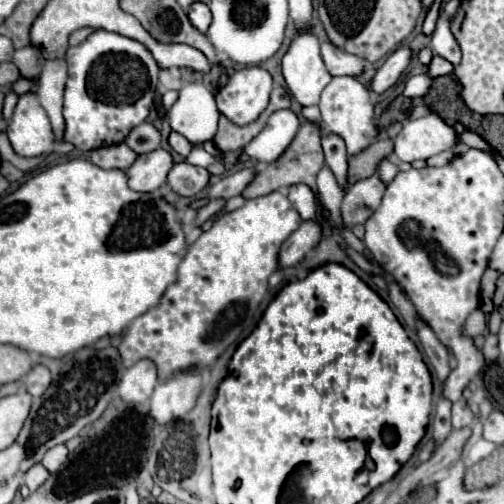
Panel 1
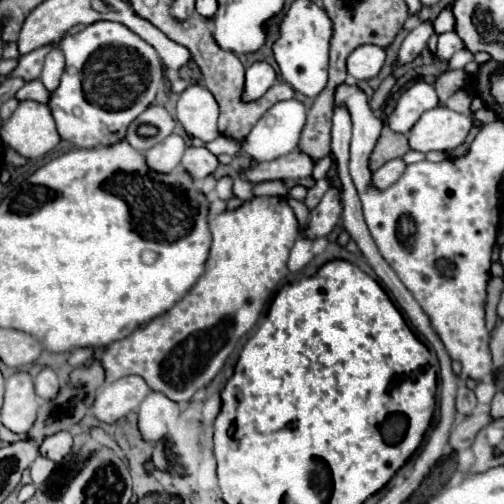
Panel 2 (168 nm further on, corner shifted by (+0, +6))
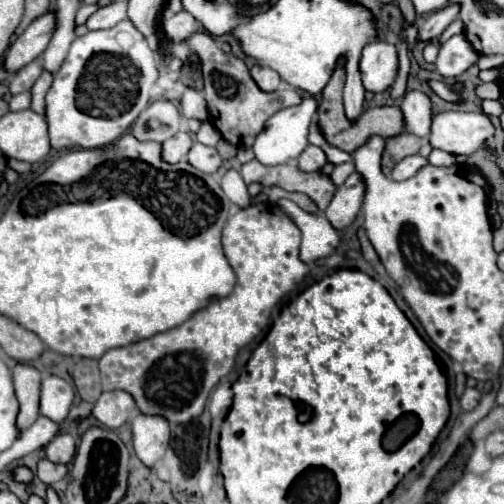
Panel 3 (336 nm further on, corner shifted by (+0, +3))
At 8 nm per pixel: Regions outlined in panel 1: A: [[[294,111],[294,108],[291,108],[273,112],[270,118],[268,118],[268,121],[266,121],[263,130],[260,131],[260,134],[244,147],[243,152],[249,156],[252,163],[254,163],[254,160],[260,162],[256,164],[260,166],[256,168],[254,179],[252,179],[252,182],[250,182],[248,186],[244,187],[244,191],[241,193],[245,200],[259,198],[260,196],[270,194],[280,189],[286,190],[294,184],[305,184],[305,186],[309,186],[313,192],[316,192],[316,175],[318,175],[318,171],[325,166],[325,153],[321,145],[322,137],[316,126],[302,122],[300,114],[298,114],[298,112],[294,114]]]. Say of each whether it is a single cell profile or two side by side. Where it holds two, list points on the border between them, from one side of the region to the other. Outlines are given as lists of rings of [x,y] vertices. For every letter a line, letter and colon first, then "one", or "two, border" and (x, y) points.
A: two, border (302, 122), (291, 142), (280, 155), (270, 163), (260, 165)

